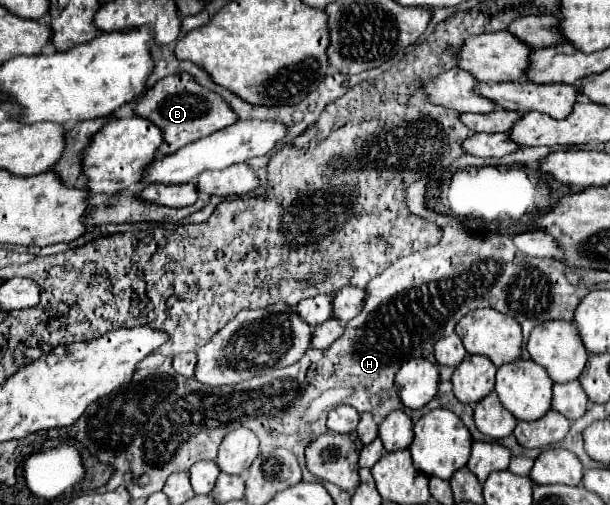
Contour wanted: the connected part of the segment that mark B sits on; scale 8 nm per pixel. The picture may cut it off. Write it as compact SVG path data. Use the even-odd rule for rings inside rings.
M178 73L178 75L170 75L170 77L160 79L136 103L134 115L152 121L162 131L164 143L162 143L162 147L158 147L160 149L158 157L170 155L170 153L178 151L180 147L184 147L184 145L188 145L192 141L208 137L208 135L216 133L216 131L236 123L236 119L238 119L236 113L226 105L226 101L218 93L212 93L212 91L200 87L186 73Z

